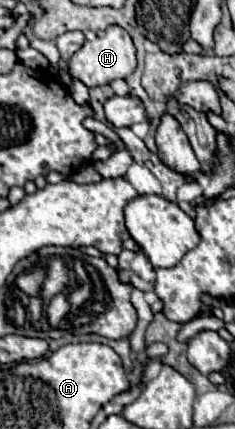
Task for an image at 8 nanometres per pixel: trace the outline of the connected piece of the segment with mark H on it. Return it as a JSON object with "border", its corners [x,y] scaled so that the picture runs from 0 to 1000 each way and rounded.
{"border":[[[485,58],[485,63],[451,68],[451,77],[409,86],[400,96],[366,96],[340,110],[340,119],[323,119],[306,128],[306,138],[289,142],[289,156],[298,156],[306,184],[349,189],[366,203],[460,198],[494,184],[536,184],[579,161],[579,114],[562,105],[553,82],[519,63]]]}

